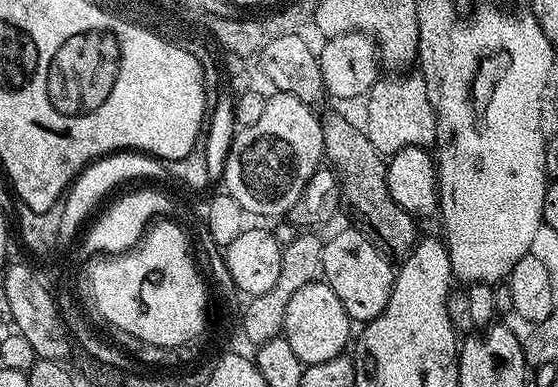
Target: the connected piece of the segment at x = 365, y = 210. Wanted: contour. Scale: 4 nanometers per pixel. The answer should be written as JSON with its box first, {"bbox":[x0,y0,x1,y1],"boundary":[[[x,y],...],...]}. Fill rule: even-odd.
{"bbox":[320,113,419,259],"boundary":[[[329,113],[320,120],[325,148],[324,160],[340,181],[342,202],[353,208],[354,215],[362,221],[360,224],[364,232],[382,253],[393,259],[404,258],[417,244],[419,232],[417,233],[414,215],[395,203],[388,191],[386,158],[371,145],[364,131],[358,126],[356,129],[347,118],[340,117],[337,113]]]}

